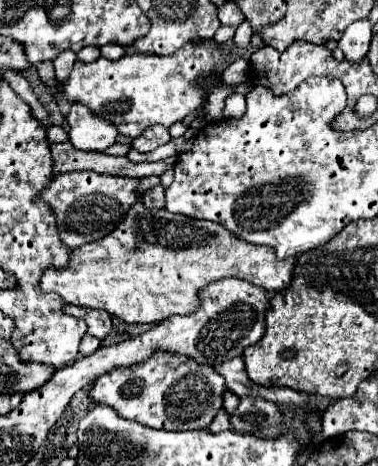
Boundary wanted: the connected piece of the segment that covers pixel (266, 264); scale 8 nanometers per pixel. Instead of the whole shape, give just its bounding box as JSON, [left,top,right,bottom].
[41,197,293,323]

